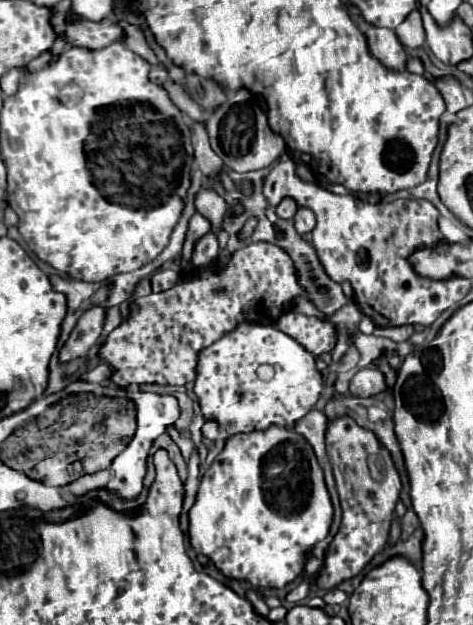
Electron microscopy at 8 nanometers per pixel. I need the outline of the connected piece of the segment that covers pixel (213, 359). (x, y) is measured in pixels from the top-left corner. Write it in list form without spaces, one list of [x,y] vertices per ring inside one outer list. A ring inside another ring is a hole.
[[[239,325],[235,331],[227,333],[207,349],[199,353],[199,363],[197,363],[197,379],[195,379],[195,395],[199,397],[201,411],[205,419],[213,419],[219,423],[223,435],[237,435],[237,433],[251,433],[251,431],[263,431],[269,429],[271,425],[279,425],[285,429],[291,429],[295,421],[305,417],[317,403],[321,389],[323,389],[323,379],[321,373],[315,367],[315,357],[299,345],[295,339],[289,335],[281,333],[279,329],[271,325],[249,325],[249,331],[243,329],[245,325]],[[259,365],[273,365],[275,375],[271,381],[261,381],[257,377]]]

